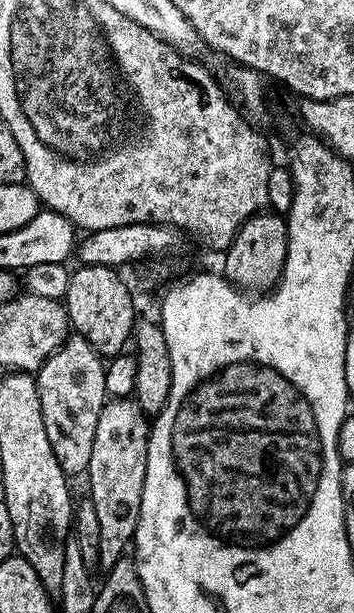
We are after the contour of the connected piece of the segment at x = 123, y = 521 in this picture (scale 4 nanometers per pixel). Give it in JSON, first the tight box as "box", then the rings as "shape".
{"box":[84,397,150,570],"shape":[[[133,397],[110,398],[96,420],[96,440],[92,440],[92,460],[84,475],[90,481],[88,500],[96,508],[100,524],[98,566],[111,570],[131,549],[140,520],[140,500],[144,492],[144,476],[148,462],[150,422]]]}

